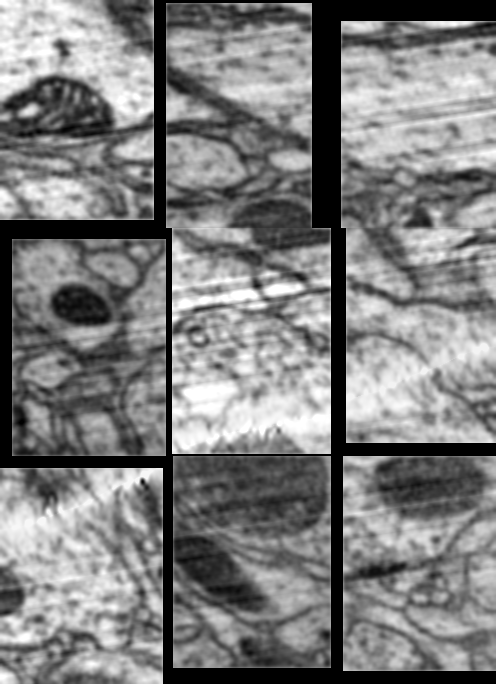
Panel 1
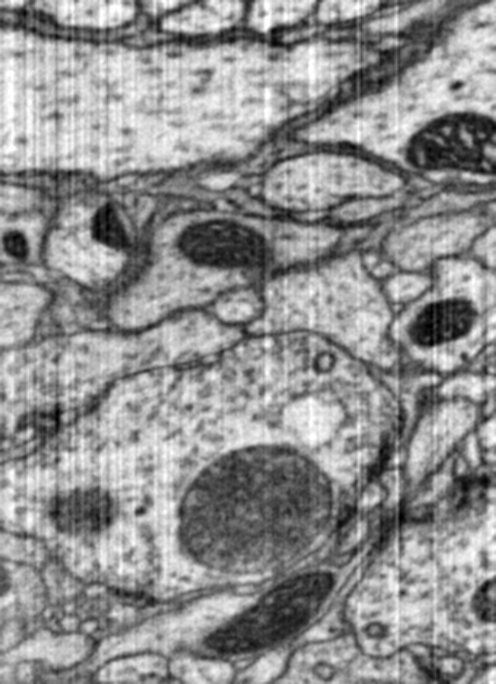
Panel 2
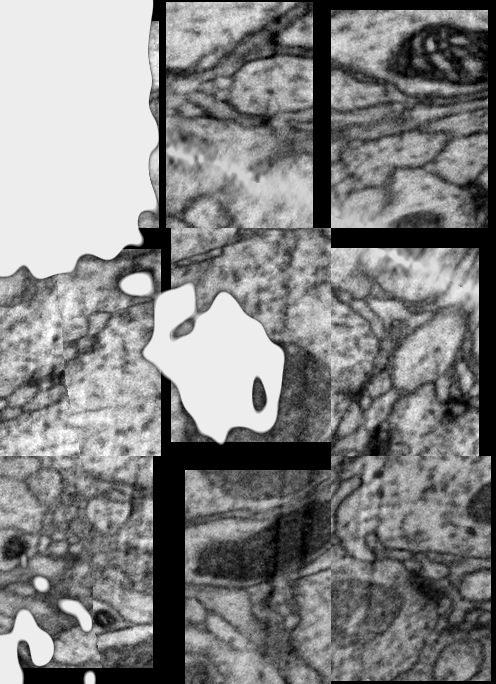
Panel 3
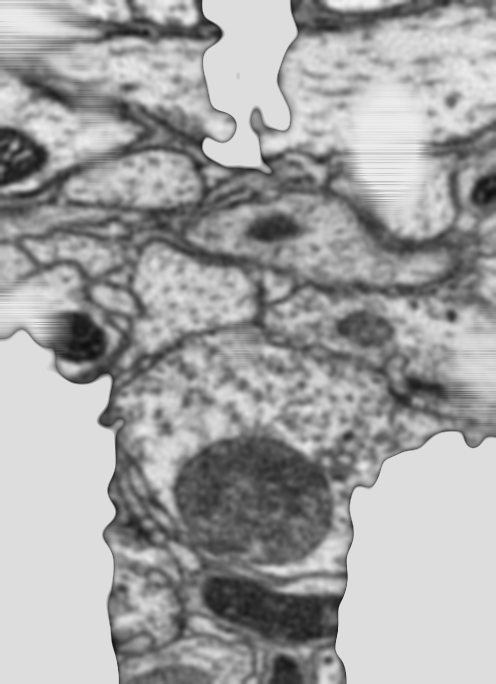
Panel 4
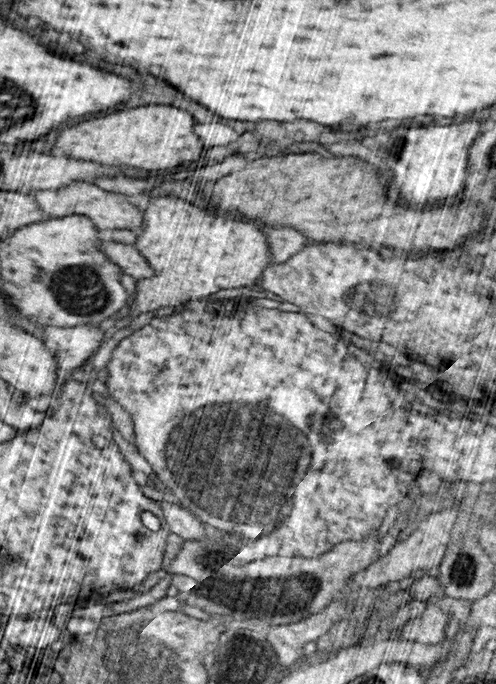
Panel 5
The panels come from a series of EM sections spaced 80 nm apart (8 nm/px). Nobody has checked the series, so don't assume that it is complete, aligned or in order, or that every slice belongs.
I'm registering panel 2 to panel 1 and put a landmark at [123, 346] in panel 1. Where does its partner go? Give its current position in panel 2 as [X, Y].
[406, 361]

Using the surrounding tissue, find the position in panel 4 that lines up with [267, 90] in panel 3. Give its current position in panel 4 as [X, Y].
[173, 182]

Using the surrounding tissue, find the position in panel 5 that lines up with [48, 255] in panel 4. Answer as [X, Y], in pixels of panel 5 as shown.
[49, 206]

